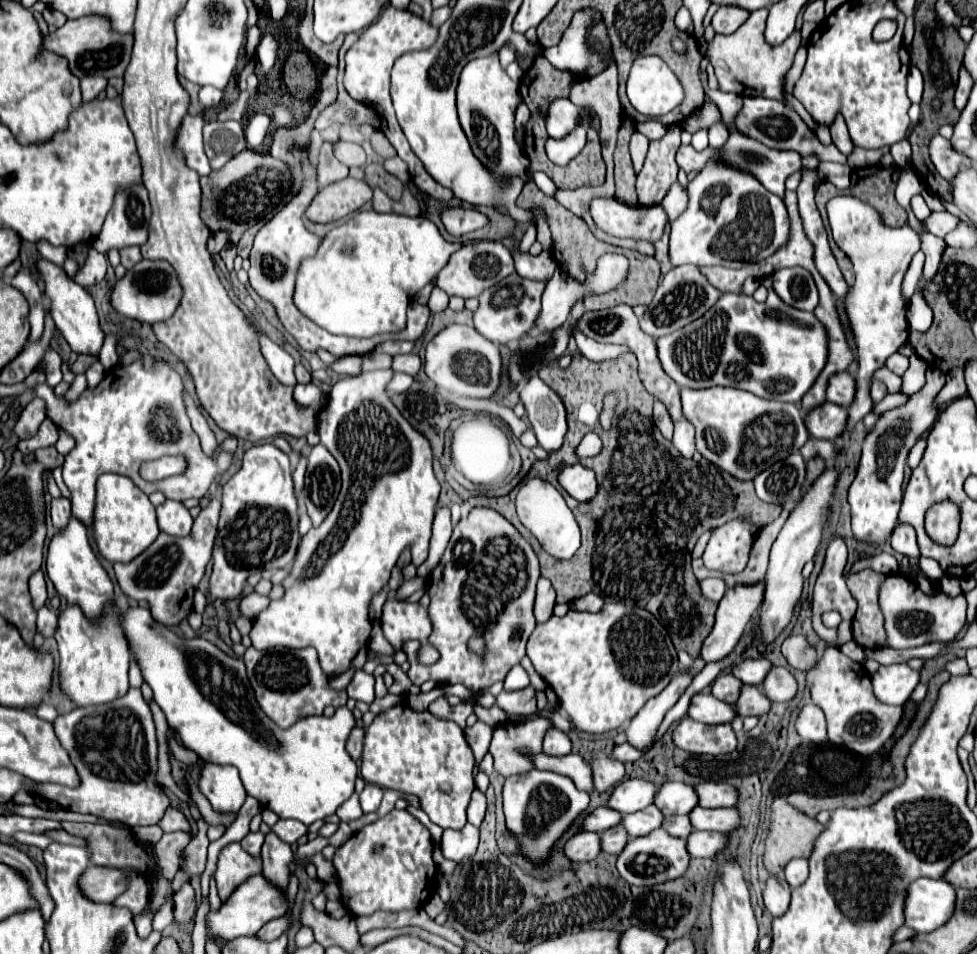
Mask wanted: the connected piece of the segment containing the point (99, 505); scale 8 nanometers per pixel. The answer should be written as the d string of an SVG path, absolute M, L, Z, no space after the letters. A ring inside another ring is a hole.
M102 474L96 482L94 538L100 554L110 562L130 562L144 552L160 534L156 510L150 498L128 478L120 474Z

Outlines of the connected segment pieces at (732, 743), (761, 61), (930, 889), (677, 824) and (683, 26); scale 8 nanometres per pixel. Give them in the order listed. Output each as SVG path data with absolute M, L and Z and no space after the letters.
M682 718L672 732L672 740L678 748L690 754L730 754L736 750L736 736L730 724L708 726L692 718Z
M766 8L750 14L750 18L732 34L716 34L712 44L706 42L706 56L716 70L722 92L734 92L738 96L764 96L782 100L782 80L794 62L794 54L800 48L800 32L794 32L780 46L768 46L764 40Z
M918 878L912 882L912 890L908 890L908 906L906 906L906 926L916 932L932 932L944 924L954 914L956 906L956 888L950 882Z
M676 816L676 818L666 818L664 826L662 826L668 834L678 836L678 838L688 838L694 832L694 826L690 822L688 816Z
M682 6L682 8L678 10L678 14L676 14L676 26L678 26L680 30L692 32L692 18L690 18L690 14L688 14L688 8L686 8L686 6Z

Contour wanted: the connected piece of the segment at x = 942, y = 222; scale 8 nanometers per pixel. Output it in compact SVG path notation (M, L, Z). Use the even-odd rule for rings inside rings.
M932 212L924 222L934 236L944 238L948 232L952 232L960 224L960 218L950 212Z

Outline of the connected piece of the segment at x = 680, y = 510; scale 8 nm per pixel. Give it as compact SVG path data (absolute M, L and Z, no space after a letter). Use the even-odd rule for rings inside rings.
M574 352L568 368L542 368L540 378L560 394L570 428L562 448L550 452L546 460L536 460L528 474L548 480L566 498L566 490L556 480L560 466L562 462L580 462L596 472L600 490L588 504L580 504L574 498L566 500L582 530L582 546L570 560L552 558L532 540L542 576L556 588L556 602L570 604L588 592L596 592L604 602L636 602L656 614L670 632L676 650L698 658L704 638L714 628L718 602L702 594L700 580L692 574L690 552L696 540L706 530L740 516L748 516L758 524L770 524L780 516L782 508L768 508L756 496L752 480L738 480L706 460L698 464L692 458L684 458L670 440L662 438L652 420L654 396L646 392L638 378L634 354L628 352L616 360L592 362ZM610 392L618 396L618 406L612 428L604 430L600 412L604 396ZM588 432L600 436L602 450L592 458L578 458L576 448Z

